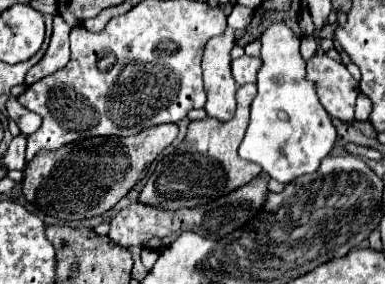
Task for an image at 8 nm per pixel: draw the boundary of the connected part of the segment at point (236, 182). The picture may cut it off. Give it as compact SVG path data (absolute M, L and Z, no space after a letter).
M255 85L239 87L237 113L227 123L221 123L211 117L203 121L191 121L187 135L179 145L181 151L179 157L167 159L169 167L155 167L151 171L151 177L147 179L137 201L153 209L169 209L169 211L177 211L181 207L189 209L215 201L217 197L225 197L233 189L239 189L241 185L247 185L251 179L255 179L261 173L261 167L241 159L237 153L249 123L249 105L255 95L257 95Z

